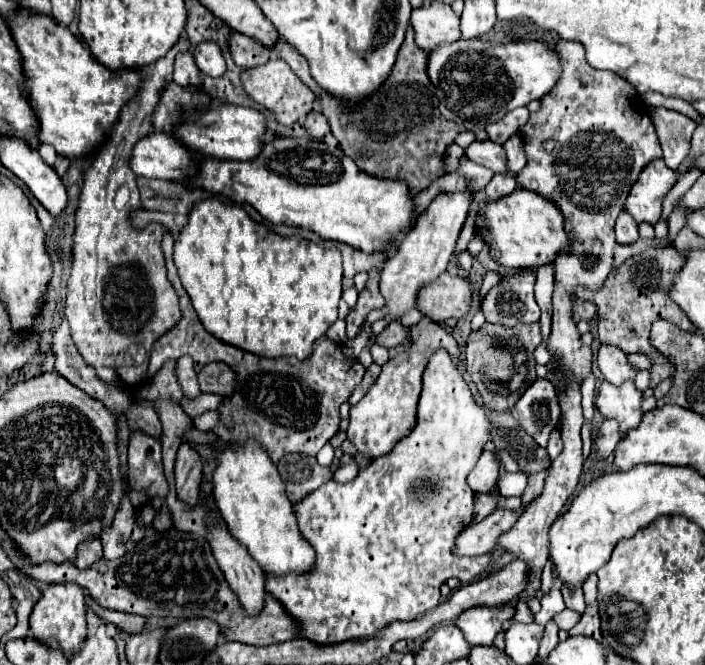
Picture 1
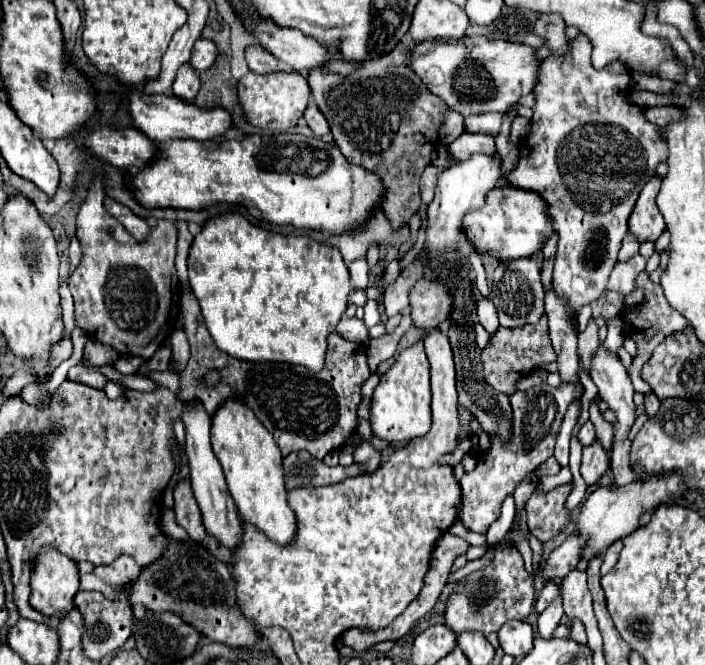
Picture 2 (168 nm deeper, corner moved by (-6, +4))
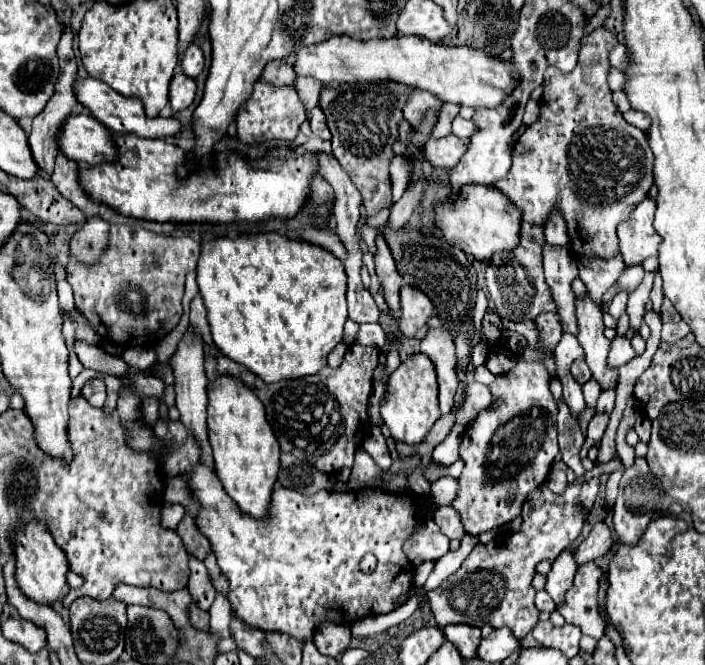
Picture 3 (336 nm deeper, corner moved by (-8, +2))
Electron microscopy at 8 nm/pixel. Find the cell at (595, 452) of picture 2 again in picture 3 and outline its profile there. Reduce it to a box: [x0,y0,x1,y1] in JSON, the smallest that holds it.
[580,476,600,510]

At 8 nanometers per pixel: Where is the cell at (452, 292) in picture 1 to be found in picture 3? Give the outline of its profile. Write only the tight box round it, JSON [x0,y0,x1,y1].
[400,286,434,338]

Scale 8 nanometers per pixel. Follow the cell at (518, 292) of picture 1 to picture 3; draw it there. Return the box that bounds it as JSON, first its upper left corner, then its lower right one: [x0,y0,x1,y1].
[486,222,556,322]

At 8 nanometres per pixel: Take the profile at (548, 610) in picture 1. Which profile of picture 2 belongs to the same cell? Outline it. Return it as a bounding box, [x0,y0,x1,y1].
[536,582,558,614]

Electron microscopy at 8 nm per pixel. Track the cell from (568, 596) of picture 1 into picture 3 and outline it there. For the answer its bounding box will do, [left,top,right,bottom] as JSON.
[558,564,604,638]

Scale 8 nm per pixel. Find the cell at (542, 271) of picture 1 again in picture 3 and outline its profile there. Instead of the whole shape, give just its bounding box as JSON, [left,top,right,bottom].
[544,212,568,246]

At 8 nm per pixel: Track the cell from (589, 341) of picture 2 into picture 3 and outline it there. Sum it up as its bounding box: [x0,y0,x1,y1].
[578,254,626,306]

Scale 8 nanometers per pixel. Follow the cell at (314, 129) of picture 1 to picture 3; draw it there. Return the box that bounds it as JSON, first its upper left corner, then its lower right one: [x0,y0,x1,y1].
[310,108,330,140]

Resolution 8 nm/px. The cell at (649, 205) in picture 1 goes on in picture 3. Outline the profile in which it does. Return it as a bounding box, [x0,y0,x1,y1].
[618,198,660,266]

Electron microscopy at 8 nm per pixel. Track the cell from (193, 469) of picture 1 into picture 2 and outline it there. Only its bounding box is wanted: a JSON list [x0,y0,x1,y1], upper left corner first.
[174,480,206,542]

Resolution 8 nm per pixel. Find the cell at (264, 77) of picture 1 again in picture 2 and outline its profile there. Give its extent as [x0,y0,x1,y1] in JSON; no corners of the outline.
[238,72,310,134]

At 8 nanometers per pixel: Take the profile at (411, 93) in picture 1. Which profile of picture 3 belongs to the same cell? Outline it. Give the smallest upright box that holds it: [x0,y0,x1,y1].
[320,80,414,216]

